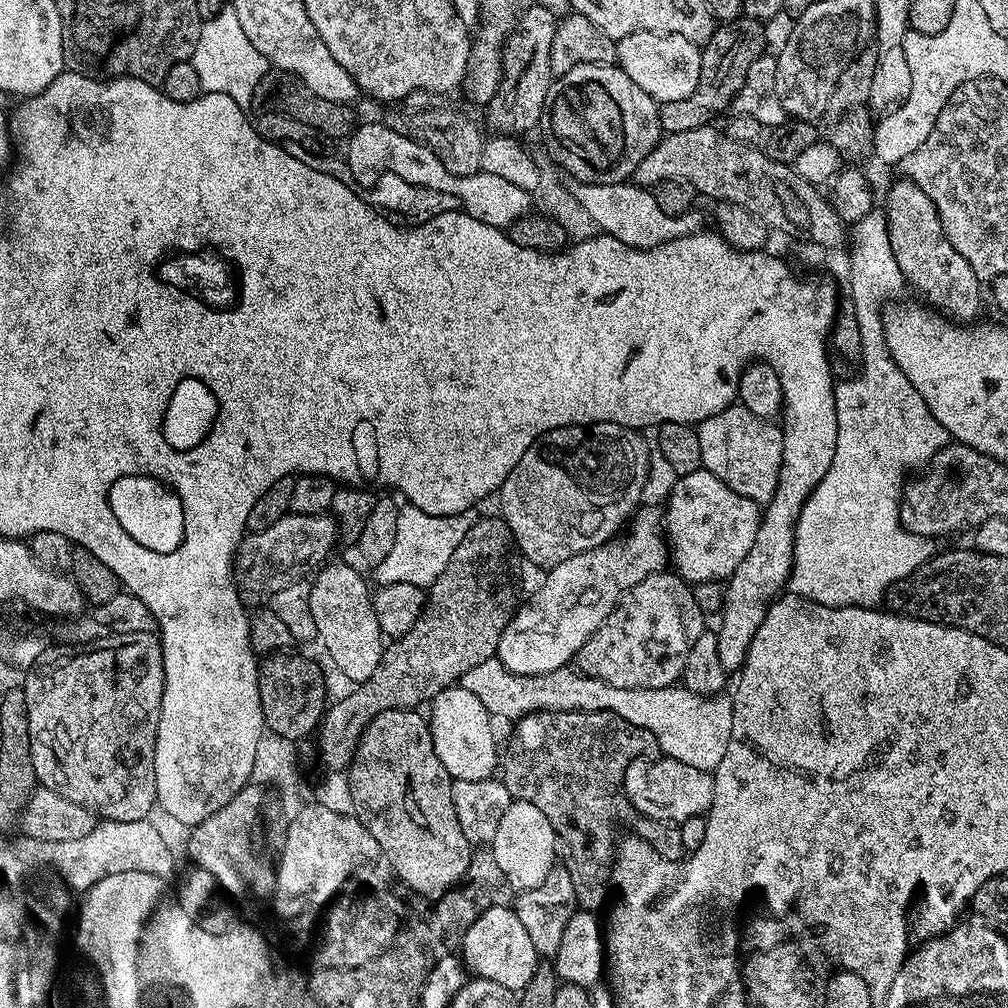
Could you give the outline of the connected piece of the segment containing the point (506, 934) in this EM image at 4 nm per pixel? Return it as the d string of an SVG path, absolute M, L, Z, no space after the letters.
M497 902L487 908L476 921L466 930L462 941L462 960L469 969L472 968L477 977L481 980L493 980L498 986L506 986L510 991L519 993L534 978L538 967L537 953L530 950L527 936L521 934L518 914L511 907L503 908L503 903Z

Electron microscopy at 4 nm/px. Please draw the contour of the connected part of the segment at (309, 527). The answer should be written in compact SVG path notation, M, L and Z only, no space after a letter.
M292 512L278 518L274 526L266 526L266 530L248 532L241 540L234 557L236 583L245 593L271 594L282 590L296 580L305 579L308 573L304 572L319 569L329 559L328 551L335 544L338 544L338 529L331 515Z

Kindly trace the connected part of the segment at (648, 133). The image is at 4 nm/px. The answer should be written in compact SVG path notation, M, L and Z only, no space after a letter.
M579 64L574 70L555 77L548 87L544 112L540 116L538 132L544 135L544 144L552 160L565 168L573 181L582 184L622 183L635 173L638 162L654 150L662 135L660 109L655 100L642 90L616 64Z

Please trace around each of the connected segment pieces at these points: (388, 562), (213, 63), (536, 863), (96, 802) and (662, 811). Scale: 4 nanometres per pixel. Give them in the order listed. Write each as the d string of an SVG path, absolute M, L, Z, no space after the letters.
M405 503L398 514L398 530L394 537L394 547L390 554L375 565L377 585L394 582L410 582L414 586L427 589L446 570L446 562L458 550L458 542L466 538L466 530L474 523L471 511L459 512L453 516L435 516L418 510L414 505Z
M230 6L221 7L215 16L201 23L198 46L194 46L191 62L194 70L198 70L198 82L204 92L226 94L226 98L234 98L234 102L242 106L257 99L262 78L270 70L268 60L254 50L250 38L242 31L238 14Z
M513 800L502 816L490 851L494 854L494 862L498 862L498 870L502 870L511 887L513 884L516 890L523 890L542 886L542 882L546 882L546 874L550 874L558 860L554 826L550 826L550 818L546 818L538 806L525 800Z
M139 632L138 634L118 634L117 636L102 636L98 640L83 646L60 646L64 648L49 647L44 655L27 669L28 677L22 681L22 687L26 694L26 714L30 714L30 742L32 743L32 755L36 757L37 765L42 766L48 772L52 772L55 781L55 790L58 794L62 794L62 798L70 798L70 802L78 802L78 806L86 806L86 810L90 810L100 820L113 820L114 822L138 822L139 820L147 820L153 814L157 807L156 802L156 783L154 782L154 746L156 745L156 731L158 730L158 718L160 717L160 707L162 706L162 690L164 689L164 663L162 662L162 646L160 645L160 637L156 632Z
M667 758L639 759L626 766L623 791L640 816L664 820L660 822L679 822L686 818L704 816L712 807L714 776L712 772L703 772L694 766L686 766L686 762Z

